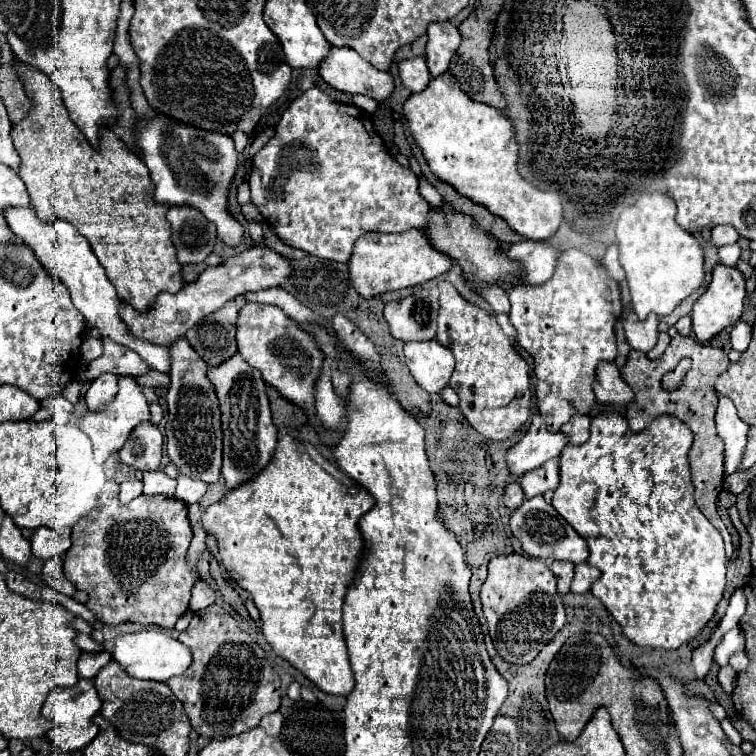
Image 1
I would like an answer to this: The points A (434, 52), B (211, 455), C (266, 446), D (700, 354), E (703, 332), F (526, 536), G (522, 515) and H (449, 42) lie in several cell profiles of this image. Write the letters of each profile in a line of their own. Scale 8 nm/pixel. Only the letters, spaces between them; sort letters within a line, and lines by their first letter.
A H
B
C
D
E
F G

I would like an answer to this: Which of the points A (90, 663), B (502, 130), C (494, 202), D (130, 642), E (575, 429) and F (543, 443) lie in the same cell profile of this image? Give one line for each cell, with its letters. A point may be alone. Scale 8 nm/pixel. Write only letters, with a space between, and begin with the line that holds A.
A
B C
D
E
F

